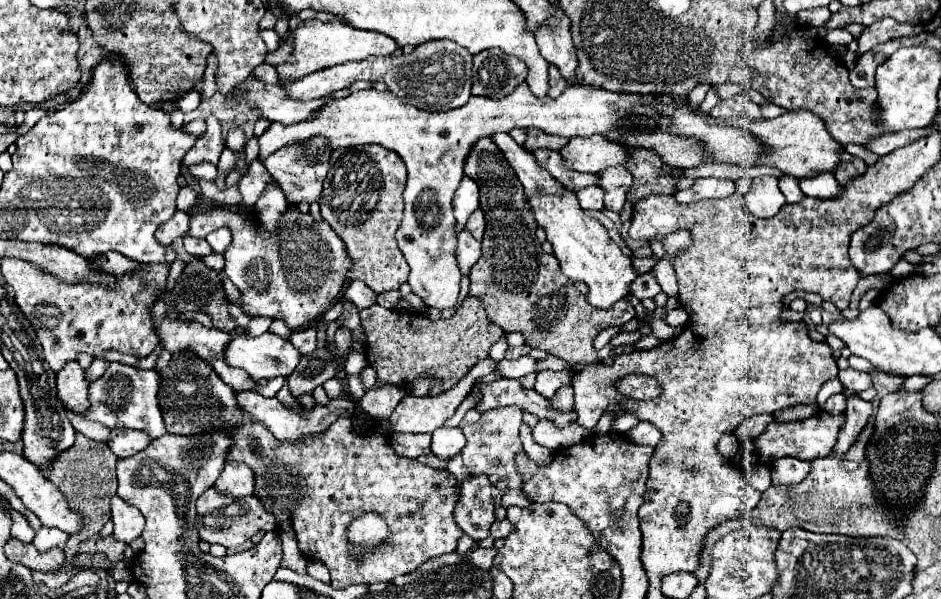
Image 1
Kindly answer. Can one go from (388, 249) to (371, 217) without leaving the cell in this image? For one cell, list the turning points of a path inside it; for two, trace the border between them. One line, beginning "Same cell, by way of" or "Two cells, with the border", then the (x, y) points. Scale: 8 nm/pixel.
Same cell, by way of (373, 237)

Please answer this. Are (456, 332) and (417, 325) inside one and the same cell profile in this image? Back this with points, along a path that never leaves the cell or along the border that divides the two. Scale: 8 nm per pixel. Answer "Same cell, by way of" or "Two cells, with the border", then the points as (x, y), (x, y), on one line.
Same cell, by way of (438, 328)

